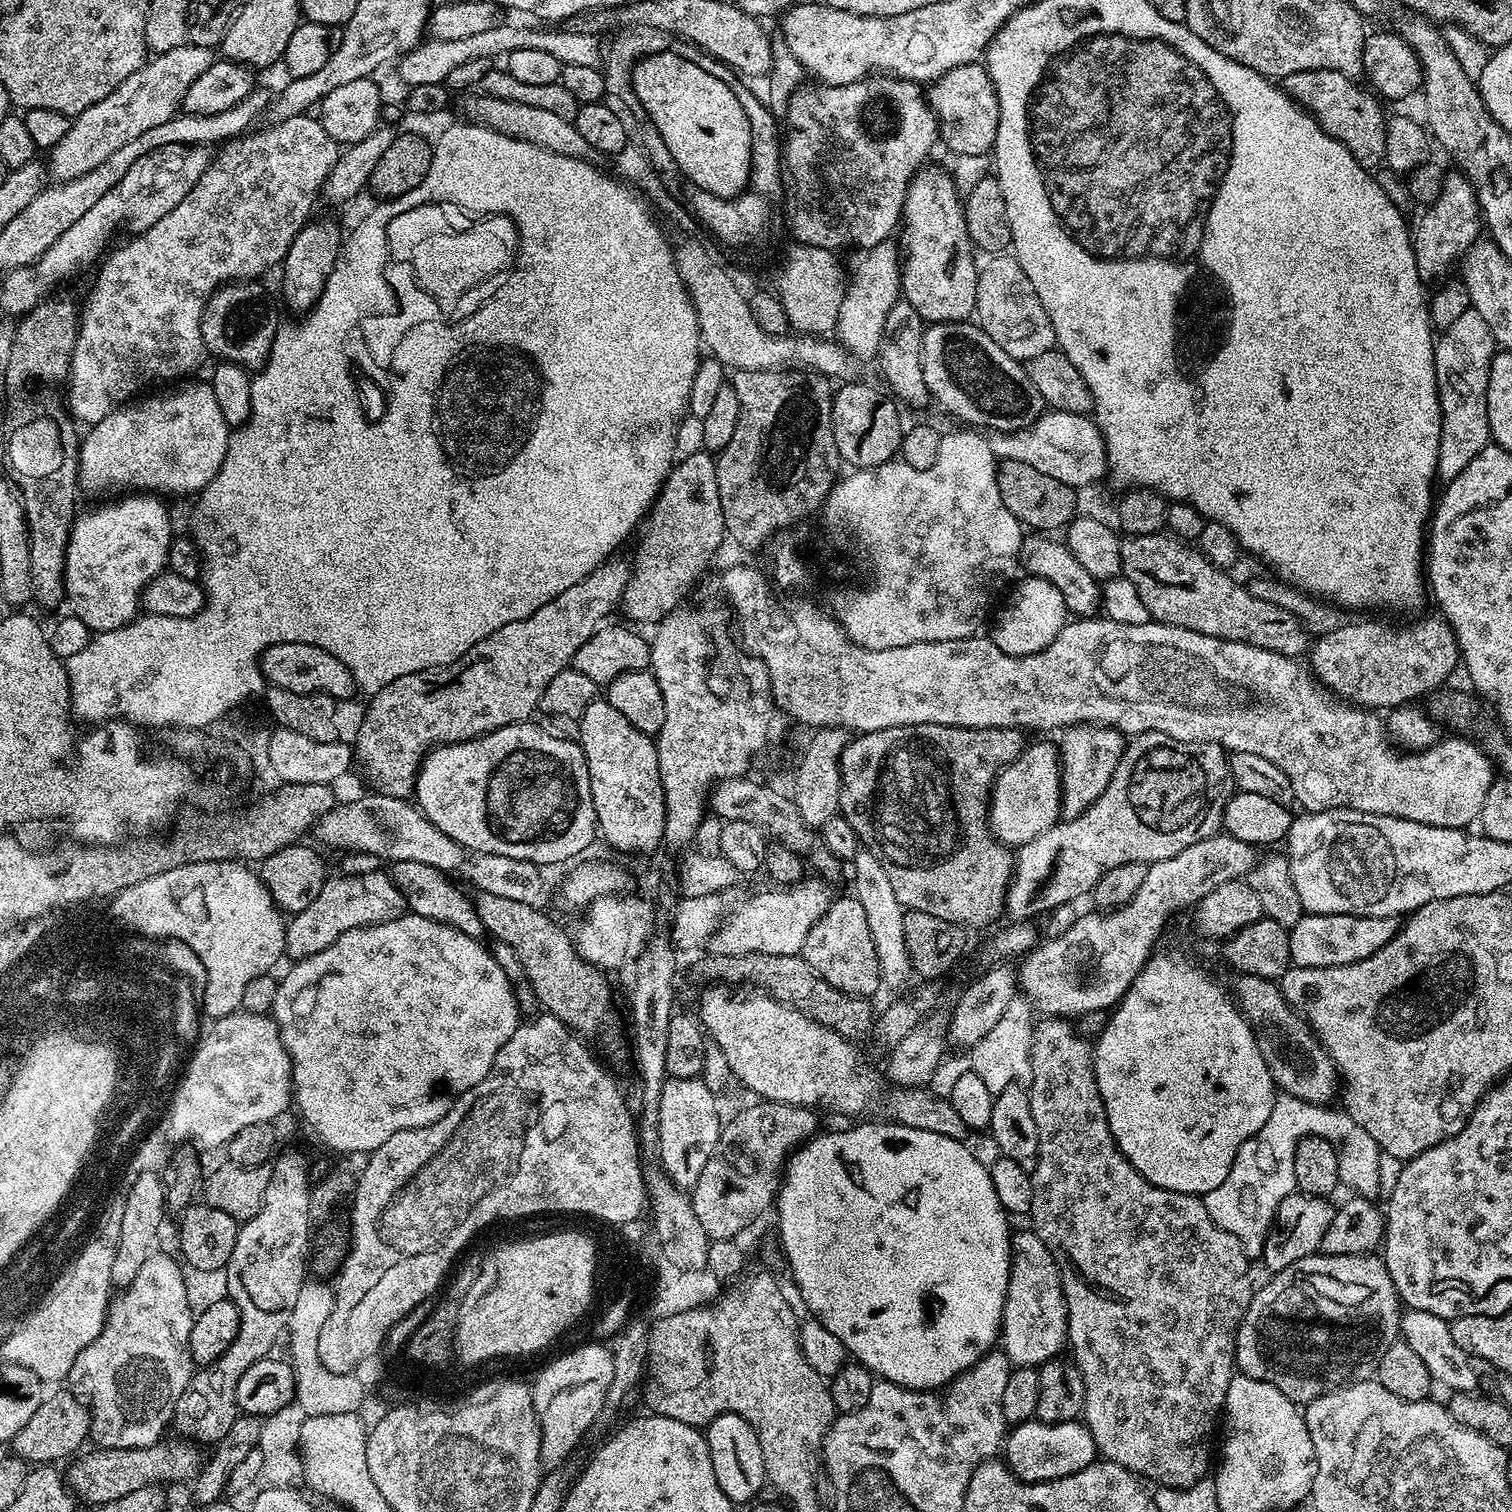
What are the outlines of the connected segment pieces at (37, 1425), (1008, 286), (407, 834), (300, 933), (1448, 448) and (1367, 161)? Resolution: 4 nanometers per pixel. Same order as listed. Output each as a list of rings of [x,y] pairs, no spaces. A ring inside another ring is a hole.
[[[63,1391],[56,1392],[53,1396],[45,1395],[38,1410],[34,1410],[30,1422],[26,1422],[26,1426],[22,1426],[22,1430],[18,1430],[16,1437],[10,1441],[11,1451],[29,1465],[48,1466],[56,1462],[52,1460],[60,1460],[71,1452],[79,1453],[85,1447],[84,1436],[86,1440],[90,1432],[87,1407],[71,1391]]]
[[[996,254],[991,257],[988,265],[979,269],[976,278],[976,311],[975,319],[984,333],[1010,358],[1027,362],[1043,352],[1053,351],[1056,335],[1054,326],[1046,314],[1046,306],[1034,294],[1034,286],[1030,278],[1026,278],[1026,270],[1016,261],[1015,255]]]
[[[377,793],[373,799],[367,801],[367,808],[389,832],[389,849],[387,857],[391,861],[422,862],[431,868],[446,874],[458,869],[466,860],[466,850],[456,840],[442,834],[409,799],[390,798],[389,795]],[[465,856],[465,860],[464,860]]]
[[[344,874],[340,876],[329,875],[324,881],[322,890],[318,890],[318,898],[306,906],[306,910],[295,913],[287,921],[284,929],[284,951],[293,961],[304,960],[307,956],[321,952],[337,940],[343,932],[349,932],[351,928],[361,928],[364,920],[364,896],[372,900],[384,892],[384,880],[376,876],[368,885],[360,884],[356,893],[348,900],[348,880]],[[348,879],[348,880],[347,880]]]
[[[1470,310],[1454,322],[1454,326],[1439,333],[1436,345],[1436,385],[1440,395],[1440,449],[1437,477],[1447,482],[1458,478],[1474,458],[1490,443],[1486,390],[1490,382],[1492,357],[1498,351],[1490,326],[1482,322],[1482,314]]]
[[[1315,68],[1291,72],[1289,76],[1283,77],[1282,87],[1308,115],[1320,123],[1320,128],[1326,130],[1326,134],[1342,142],[1342,146],[1348,148],[1362,167],[1376,170],[1385,163],[1386,115],[1380,109],[1381,101],[1367,87],[1359,88],[1356,83],[1353,77],[1338,70]]]

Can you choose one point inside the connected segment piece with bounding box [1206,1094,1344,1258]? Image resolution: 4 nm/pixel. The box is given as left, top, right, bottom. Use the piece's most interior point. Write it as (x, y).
(1262, 1173)

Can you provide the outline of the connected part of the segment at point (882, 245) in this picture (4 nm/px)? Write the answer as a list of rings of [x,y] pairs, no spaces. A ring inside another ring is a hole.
[[[885,240],[882,241],[878,244],[875,244],[872,248],[867,248],[867,249],[861,249],[857,254],[856,258],[854,260],[854,270],[852,272],[852,278],[850,274],[850,281],[849,284],[847,285],[847,288],[845,289],[845,294],[843,296],[843,300],[840,304],[840,310],[839,310],[839,316],[837,318],[836,326],[834,329],[837,341],[839,342],[840,346],[844,348],[845,351],[848,352],[848,354],[851,357],[856,357],[862,359],[862,360],[868,360],[872,357],[872,359],[879,353],[883,341],[886,336],[886,331],[887,331],[887,323],[888,323],[888,316],[890,310],[896,305],[897,301],[901,299],[902,296],[902,289],[903,289],[903,273],[902,273],[902,260],[900,257],[900,250],[899,247],[896,246],[894,243],[892,243],[892,240]]]

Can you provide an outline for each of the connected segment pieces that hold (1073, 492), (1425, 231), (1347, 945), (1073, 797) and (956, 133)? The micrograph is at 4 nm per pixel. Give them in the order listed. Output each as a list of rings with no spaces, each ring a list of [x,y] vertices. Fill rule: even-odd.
[[[999,461],[996,477],[998,494],[1002,494],[1006,510],[1010,510],[1010,514],[1014,514],[1014,518],[1029,529],[1030,527],[1036,528],[1032,530],[1060,527],[1063,529],[1077,515],[1077,489],[1071,488],[1066,482],[1060,482],[1058,478],[1052,478],[1050,474],[1044,474],[1042,470],[1036,470],[1034,466],[1028,466],[1026,462]]]
[[[1448,172],[1443,177],[1437,200],[1427,205],[1425,212],[1428,213],[1421,218],[1420,225],[1417,228],[1415,226],[1411,233],[1414,262],[1418,266],[1418,274],[1422,278],[1428,276],[1428,260],[1439,258],[1440,248],[1444,251],[1444,261],[1440,264],[1441,270],[1448,272],[1452,268],[1453,271],[1462,246],[1471,244],[1482,232],[1482,217],[1480,203],[1476,197],[1476,187],[1472,185],[1472,181],[1468,179],[1467,175],[1457,172],[1450,174]],[[1456,251],[1458,251],[1457,256]]]
[[[1301,915],[1288,933],[1289,958],[1297,968],[1333,968],[1370,958],[1399,932],[1401,921],[1395,916],[1314,916]]]
[[[1074,724],[1063,729],[1060,750],[1060,807],[1071,818],[1099,796],[1108,782],[1126,747],[1125,733],[1103,724]]]
[[[980,62],[963,64],[940,73],[932,86],[932,89],[927,89],[926,99],[936,114],[938,136],[945,149],[960,156],[984,156],[987,152],[989,155],[996,147],[1000,100],[996,97],[996,88],[988,76],[987,67]]]

